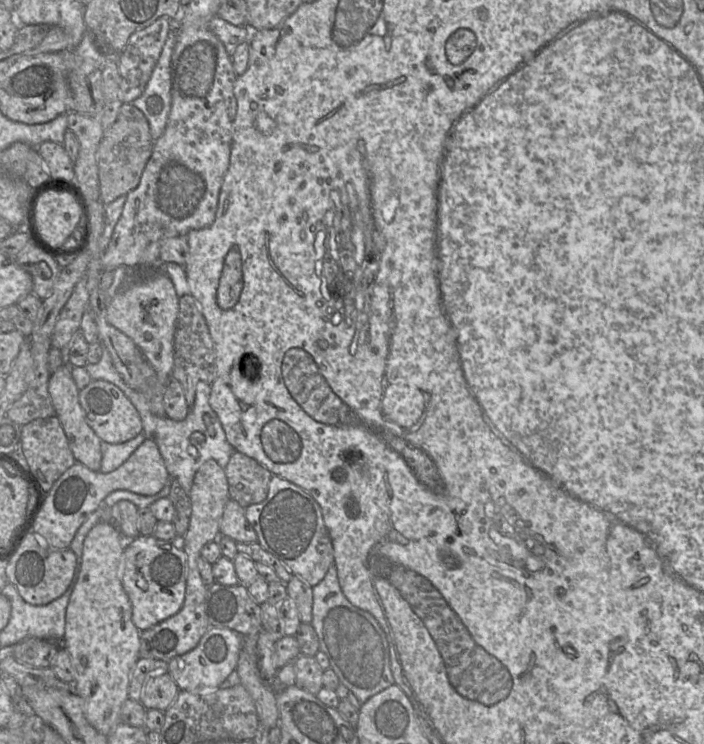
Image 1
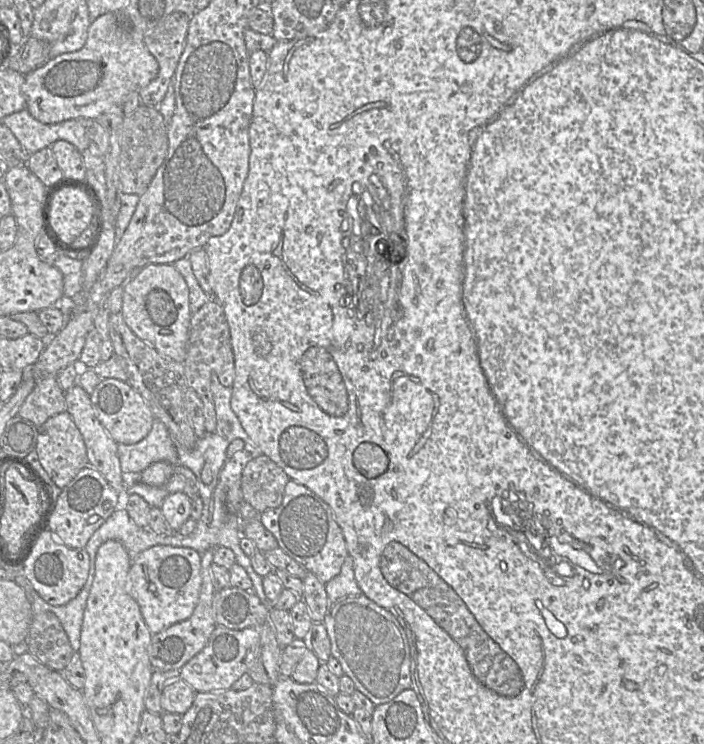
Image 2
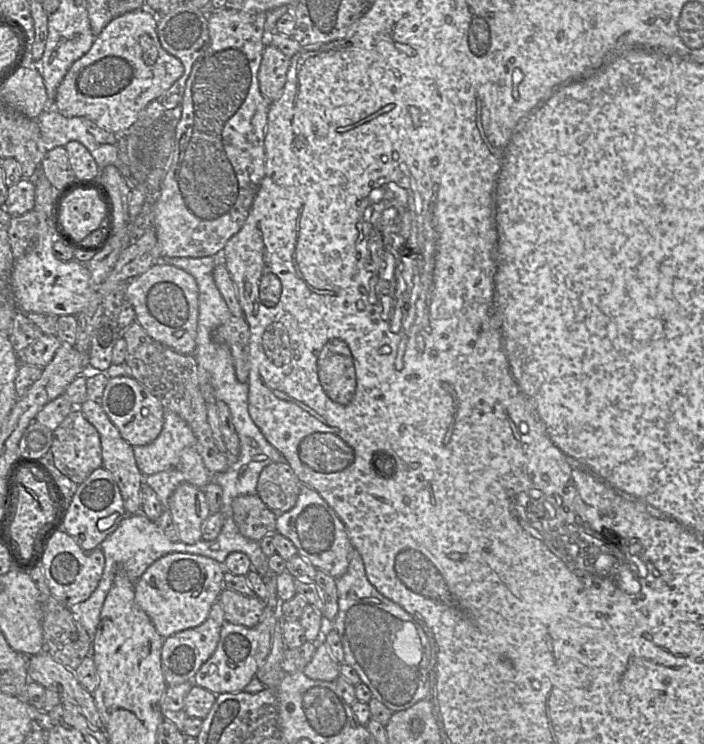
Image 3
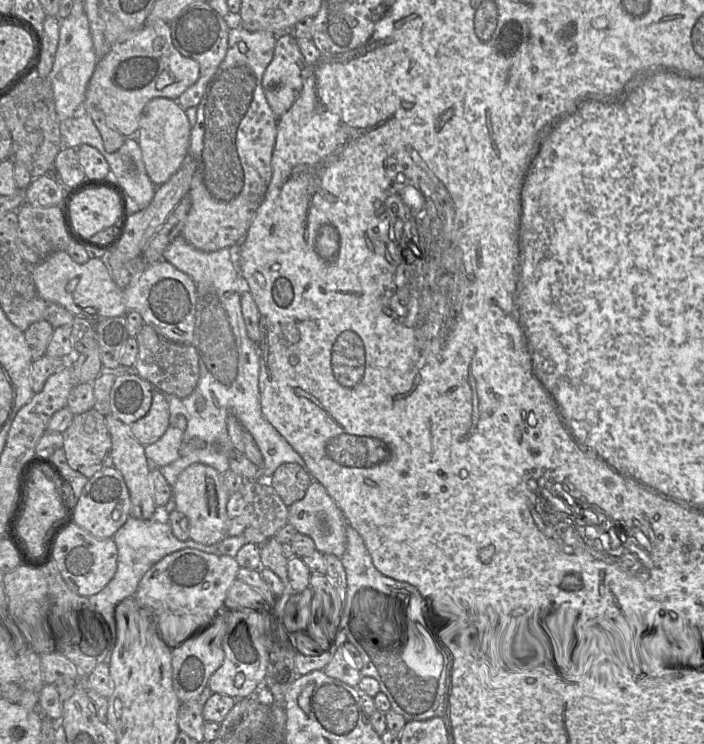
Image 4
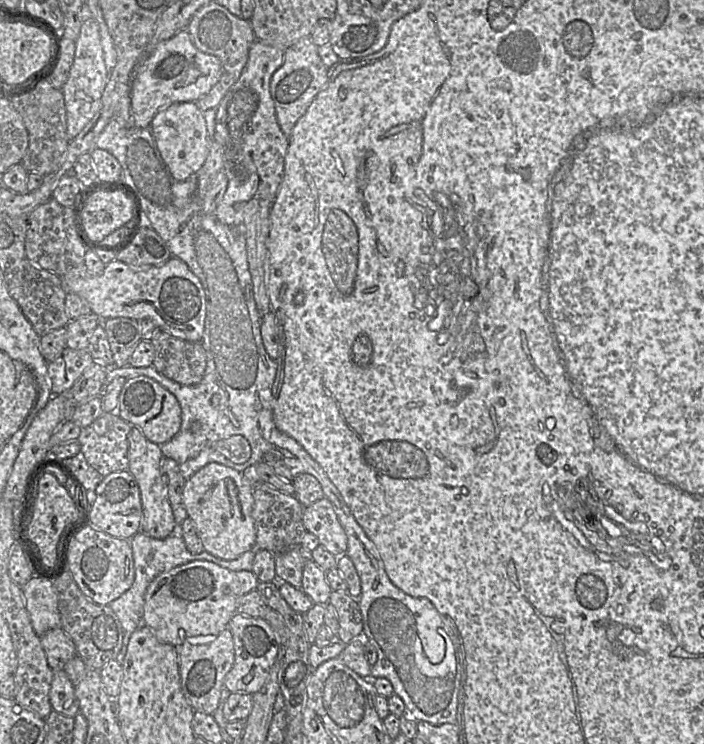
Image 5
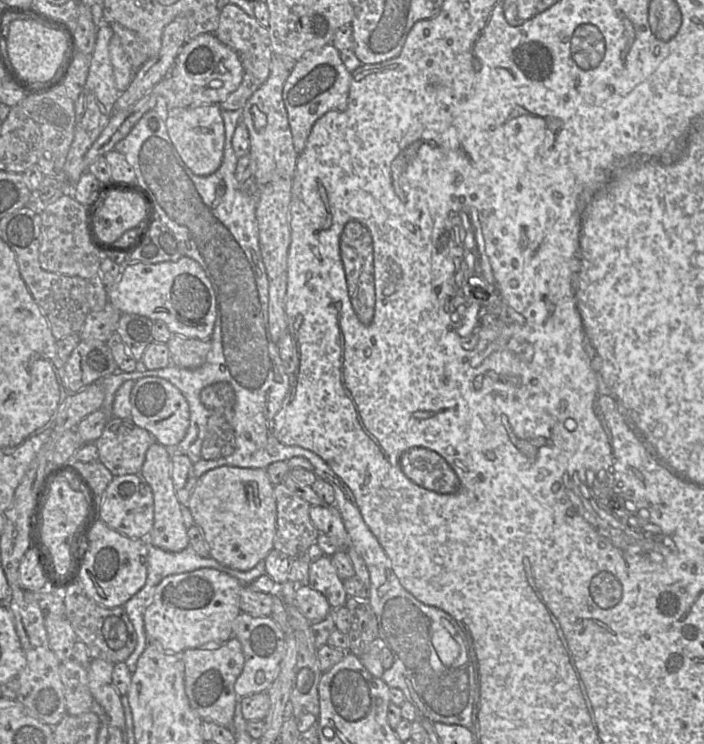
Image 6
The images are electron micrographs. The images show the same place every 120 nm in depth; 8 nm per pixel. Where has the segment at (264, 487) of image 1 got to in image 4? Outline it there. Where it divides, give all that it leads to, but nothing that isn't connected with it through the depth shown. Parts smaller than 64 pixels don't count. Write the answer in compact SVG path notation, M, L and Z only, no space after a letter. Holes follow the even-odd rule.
M286 463L280 465L273 473L270 485L287 507L302 500L313 482L305 467Z

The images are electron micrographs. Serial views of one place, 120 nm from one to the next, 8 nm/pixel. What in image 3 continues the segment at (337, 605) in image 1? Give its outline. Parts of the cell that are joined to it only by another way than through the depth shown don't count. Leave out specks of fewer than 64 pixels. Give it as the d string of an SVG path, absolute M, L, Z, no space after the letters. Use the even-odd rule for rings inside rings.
M352 547L347 571L336 579L338 612L333 620L344 651L344 663L358 673L361 682L371 691L374 699L382 702L393 712L406 710L420 700L429 700L427 669L421 667L425 646L419 634L419 625L405 609L383 596L368 580L363 559Z

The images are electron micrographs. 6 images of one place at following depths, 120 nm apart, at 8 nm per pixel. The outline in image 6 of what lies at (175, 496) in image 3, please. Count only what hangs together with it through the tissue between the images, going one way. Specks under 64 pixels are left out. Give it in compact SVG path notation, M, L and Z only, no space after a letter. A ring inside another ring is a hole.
M222 466L206 472L198 478L188 501L188 508L196 525L203 532L209 547L210 558L226 567L249 571L274 549L277 508L274 485L265 469Z

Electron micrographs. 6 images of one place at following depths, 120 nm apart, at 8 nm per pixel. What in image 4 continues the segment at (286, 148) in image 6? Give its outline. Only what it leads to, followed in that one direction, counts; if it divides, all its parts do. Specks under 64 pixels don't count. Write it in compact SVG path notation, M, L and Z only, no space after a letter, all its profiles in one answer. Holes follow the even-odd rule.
M241 25L230 28L226 56L207 82L196 106L189 146L189 156L196 160L196 169L187 195L190 209L179 236L197 250L214 252L242 241L271 182L278 119L265 97L262 78L273 59L276 39L269 31L249 31Z

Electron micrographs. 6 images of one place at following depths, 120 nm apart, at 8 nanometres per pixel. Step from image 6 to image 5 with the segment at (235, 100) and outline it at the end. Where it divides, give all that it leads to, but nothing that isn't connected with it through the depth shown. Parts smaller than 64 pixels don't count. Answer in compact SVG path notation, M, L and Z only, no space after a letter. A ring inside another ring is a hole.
M216 2L202 6L191 18L186 30L194 45L202 52L217 57L222 65L222 75L211 90L196 101L201 110L215 109L227 90L238 80L248 60L250 46L257 39L250 21L237 17Z

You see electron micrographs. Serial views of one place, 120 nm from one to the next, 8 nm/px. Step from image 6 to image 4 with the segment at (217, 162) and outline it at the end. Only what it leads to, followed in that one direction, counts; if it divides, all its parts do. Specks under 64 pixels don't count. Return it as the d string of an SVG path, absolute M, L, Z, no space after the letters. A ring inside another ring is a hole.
M156 97L151 99L140 115L137 131L127 137L138 141L146 172L156 186L167 182L184 163L190 146L192 124L185 109L176 100Z

